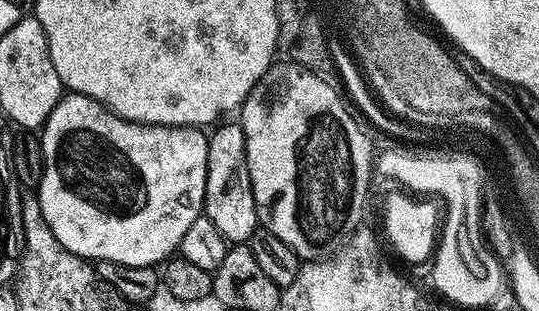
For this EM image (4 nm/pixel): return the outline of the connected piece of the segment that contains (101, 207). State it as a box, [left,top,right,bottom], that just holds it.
[39,93,209,267]

